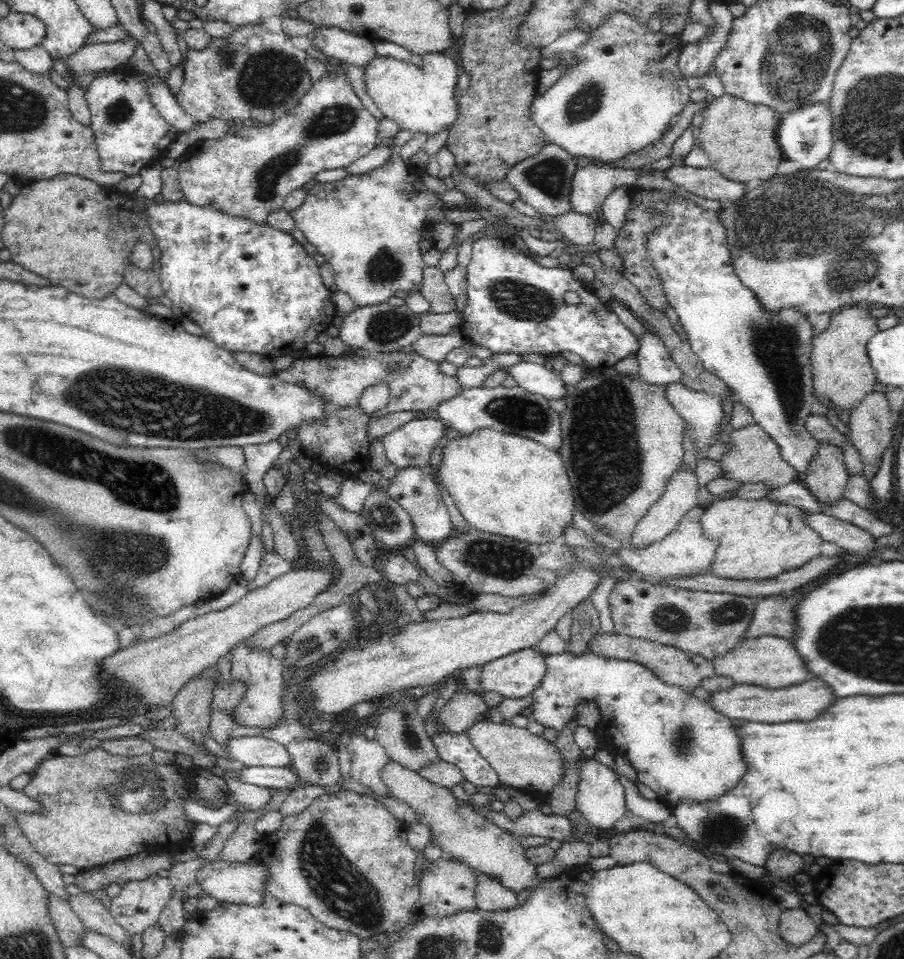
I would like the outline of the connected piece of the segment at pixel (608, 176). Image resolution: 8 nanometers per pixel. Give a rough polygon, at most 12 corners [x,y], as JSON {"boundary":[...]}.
{"boundary":[[577,167],[569,194],[576,213],[598,216],[617,186],[677,188],[649,167]]}

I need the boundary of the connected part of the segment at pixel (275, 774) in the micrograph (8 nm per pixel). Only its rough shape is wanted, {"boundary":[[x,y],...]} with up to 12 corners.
{"boundary":[[243,767],[237,778],[270,789],[297,781],[289,767]]}

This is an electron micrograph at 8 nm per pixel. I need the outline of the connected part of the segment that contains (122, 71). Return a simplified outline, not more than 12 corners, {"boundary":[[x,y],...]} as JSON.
{"boundary":[[126,63],[85,94],[104,172],[165,161],[180,133]]}

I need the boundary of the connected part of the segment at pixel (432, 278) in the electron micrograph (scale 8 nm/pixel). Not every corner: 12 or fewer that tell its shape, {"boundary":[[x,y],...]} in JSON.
{"boundary":[[424,266],[421,293],[434,314],[456,303],[437,266]]}

